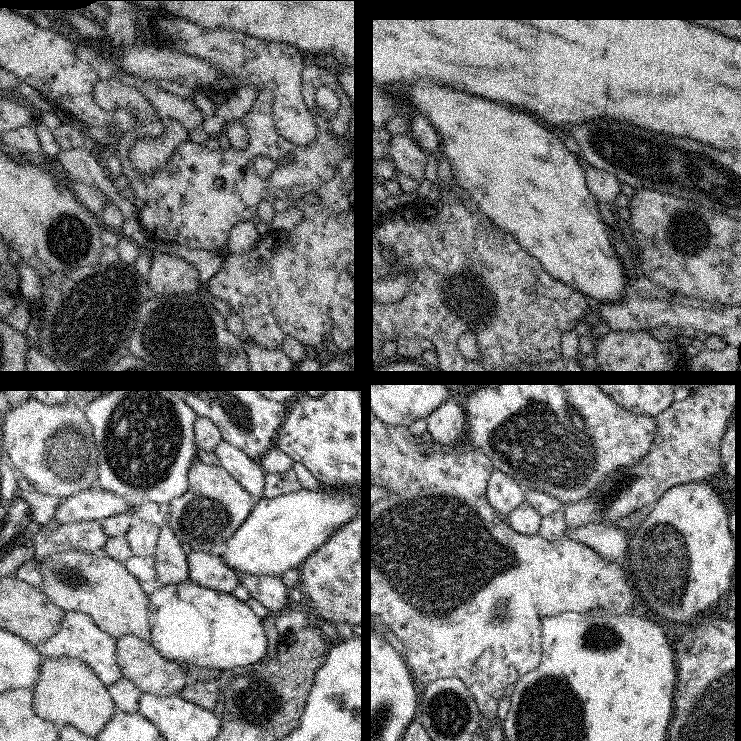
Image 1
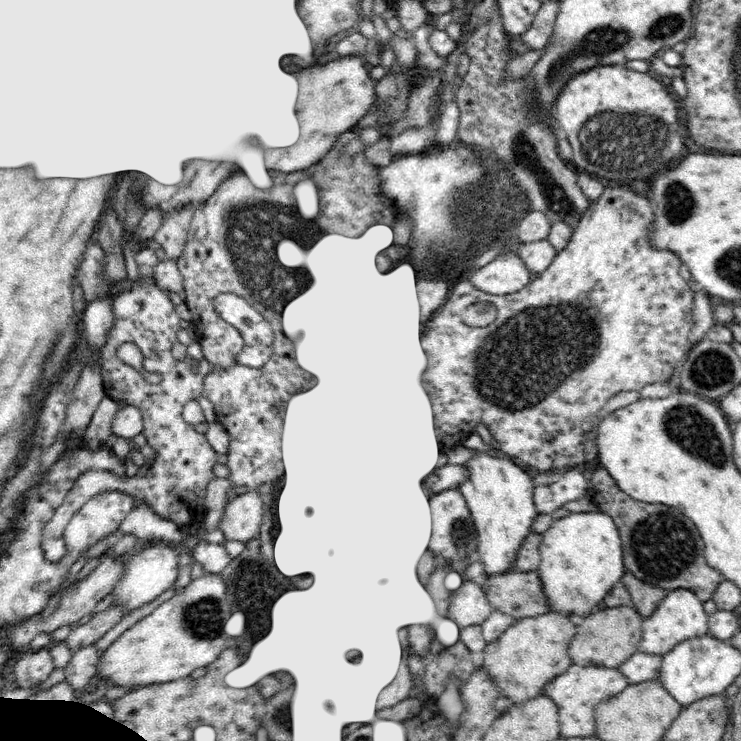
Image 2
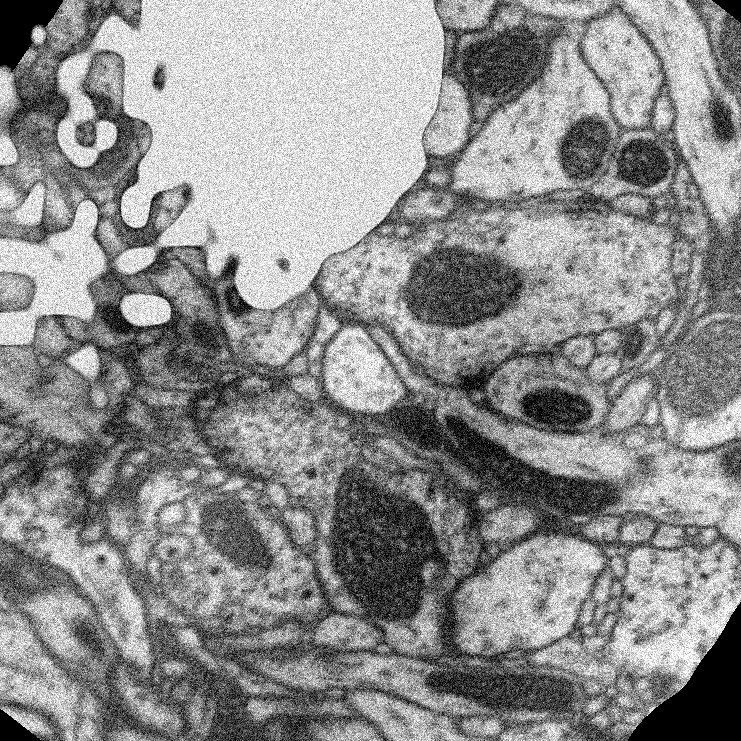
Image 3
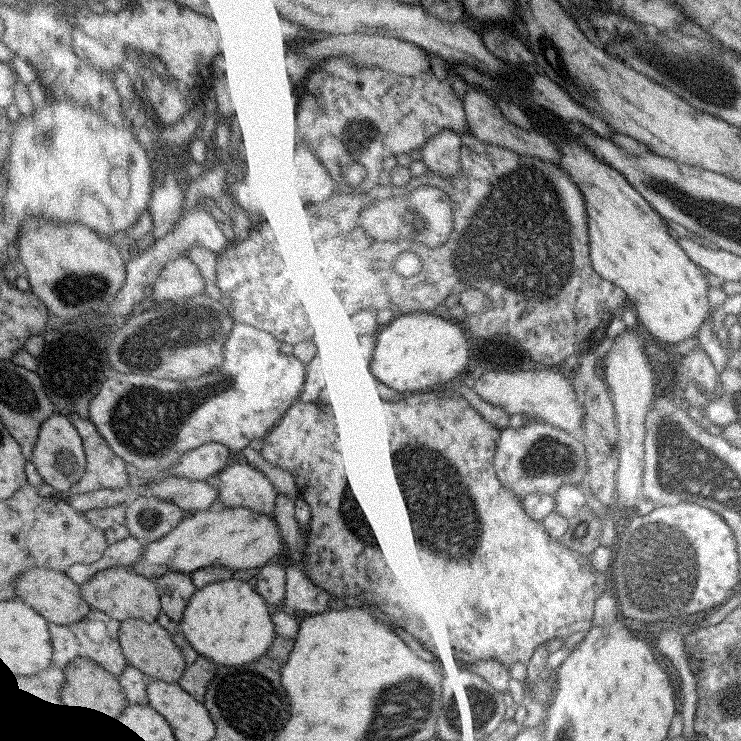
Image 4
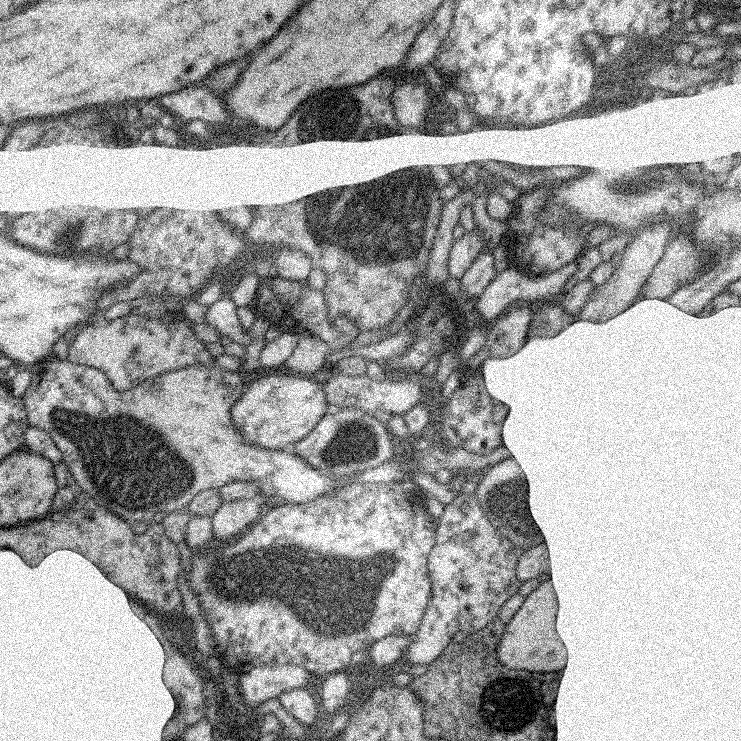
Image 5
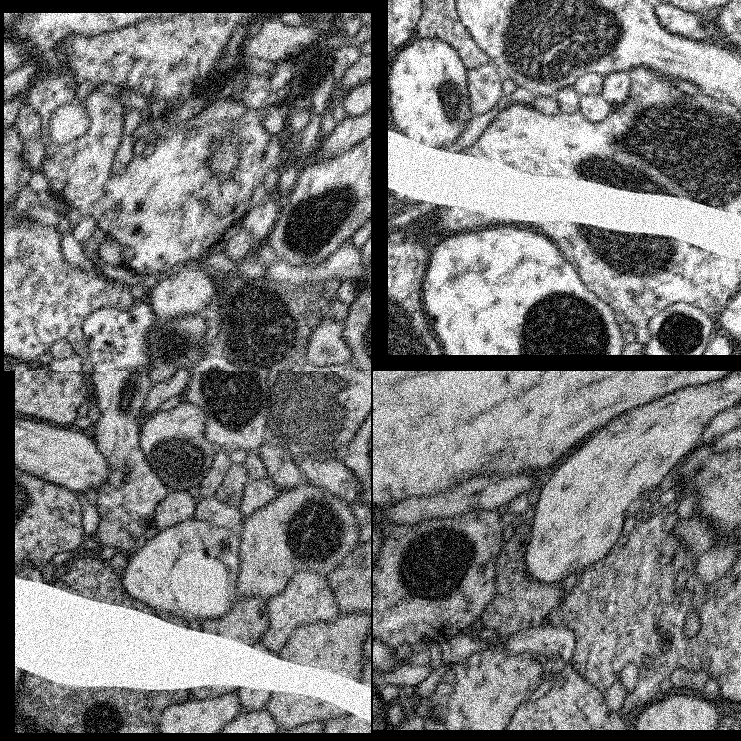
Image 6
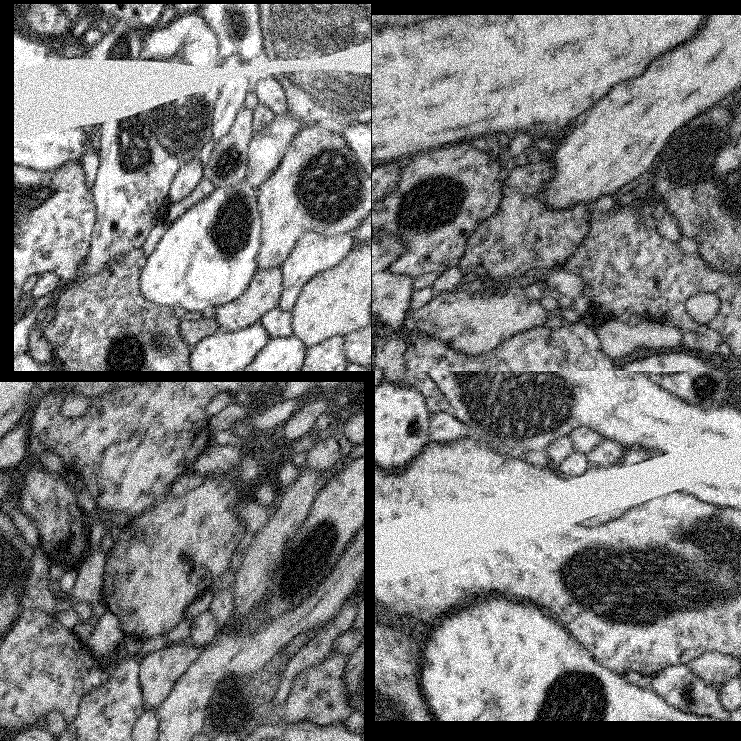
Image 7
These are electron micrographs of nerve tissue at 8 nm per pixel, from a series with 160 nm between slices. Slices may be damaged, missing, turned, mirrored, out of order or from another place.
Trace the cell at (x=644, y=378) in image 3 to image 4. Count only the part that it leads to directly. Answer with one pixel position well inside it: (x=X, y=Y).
(x=628, y=373)

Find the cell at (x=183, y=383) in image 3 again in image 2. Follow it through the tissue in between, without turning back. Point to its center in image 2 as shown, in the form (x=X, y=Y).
(x=241, y=520)

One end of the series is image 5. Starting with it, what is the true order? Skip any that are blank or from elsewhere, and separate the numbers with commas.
5, 7, 6, 1, 2, 4, 3

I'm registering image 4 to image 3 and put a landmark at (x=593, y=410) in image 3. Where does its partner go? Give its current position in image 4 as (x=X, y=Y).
(x=597, y=483)

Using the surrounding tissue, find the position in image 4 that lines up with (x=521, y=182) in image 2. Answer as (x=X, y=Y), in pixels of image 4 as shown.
(x=611, y=464)

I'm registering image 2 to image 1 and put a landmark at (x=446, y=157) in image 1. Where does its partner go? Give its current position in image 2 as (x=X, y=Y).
(x=161, y=243)

